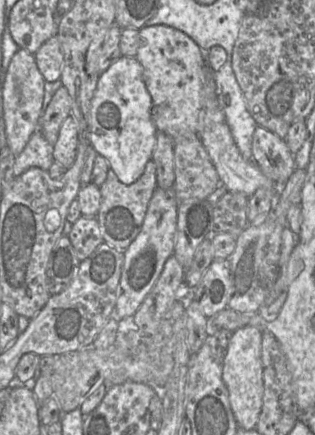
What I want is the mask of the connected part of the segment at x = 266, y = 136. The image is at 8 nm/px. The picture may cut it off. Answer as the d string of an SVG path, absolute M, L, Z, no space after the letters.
M261 126L253 133L252 161L278 187L285 184L296 169L294 154L285 140Z

